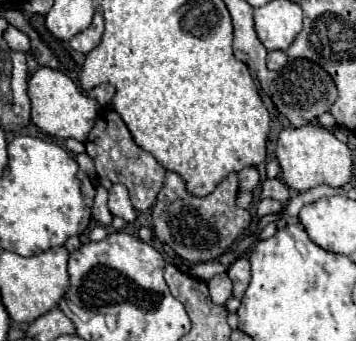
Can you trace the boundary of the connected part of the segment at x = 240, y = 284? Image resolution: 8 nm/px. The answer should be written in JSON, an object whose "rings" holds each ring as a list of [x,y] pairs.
{"rings":[[[239,257],[239,259],[229,267],[227,275],[229,275],[231,281],[233,281],[233,295],[235,295],[237,299],[241,299],[243,293],[245,293],[245,289],[247,289],[247,285],[249,285],[249,281],[251,281],[251,265],[249,265],[247,257]]]}

